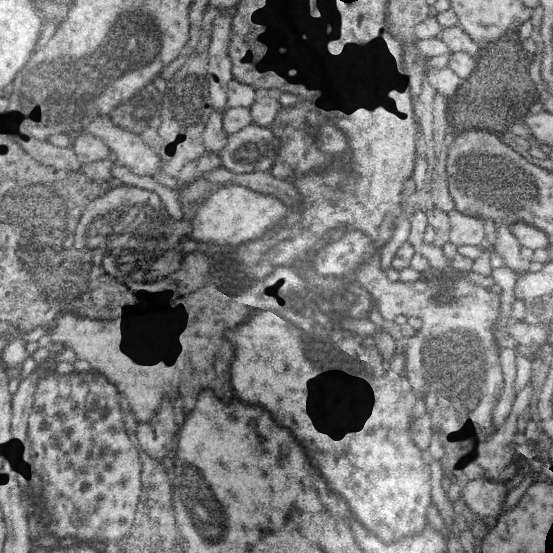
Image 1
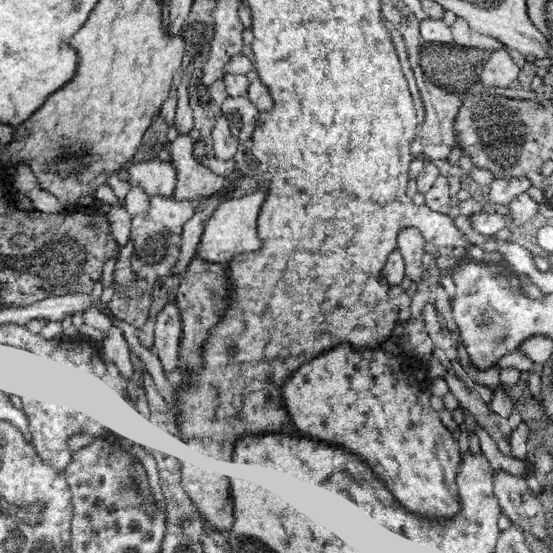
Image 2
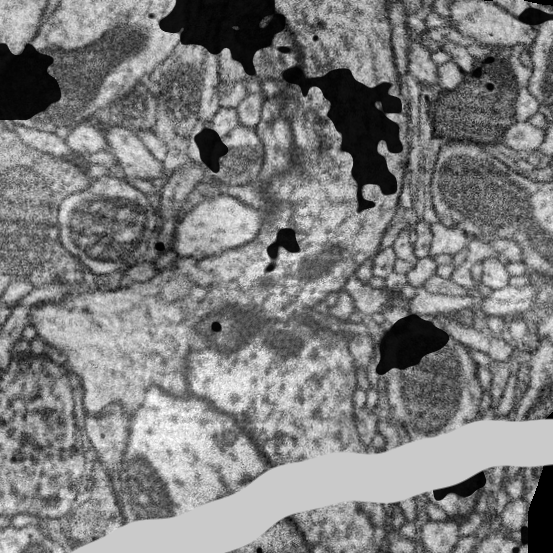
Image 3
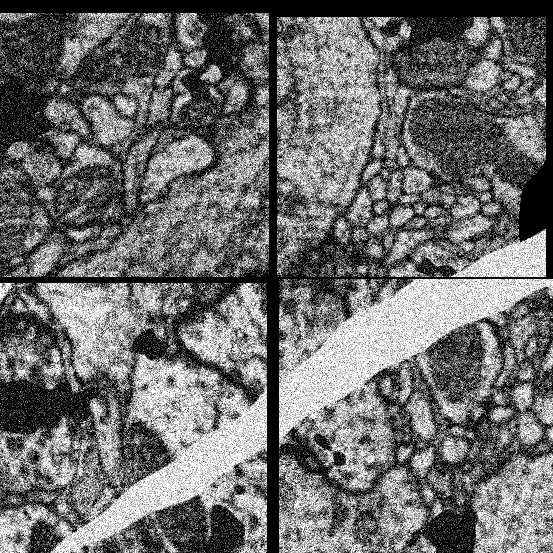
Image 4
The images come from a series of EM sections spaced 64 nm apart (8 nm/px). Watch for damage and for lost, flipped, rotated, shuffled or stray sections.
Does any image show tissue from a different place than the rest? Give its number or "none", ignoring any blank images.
none

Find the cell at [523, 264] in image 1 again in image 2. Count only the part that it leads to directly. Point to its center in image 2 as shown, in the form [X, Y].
[522, 208]

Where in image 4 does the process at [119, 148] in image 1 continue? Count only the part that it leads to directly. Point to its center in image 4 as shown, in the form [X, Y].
[110, 129]

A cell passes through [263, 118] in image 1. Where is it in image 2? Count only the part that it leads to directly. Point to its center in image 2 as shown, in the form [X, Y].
[235, 85]

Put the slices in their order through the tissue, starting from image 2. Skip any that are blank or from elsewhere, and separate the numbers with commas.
2, 4, 3, 1

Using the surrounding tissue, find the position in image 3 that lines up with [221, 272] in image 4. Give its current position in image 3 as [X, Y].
[244, 329]

